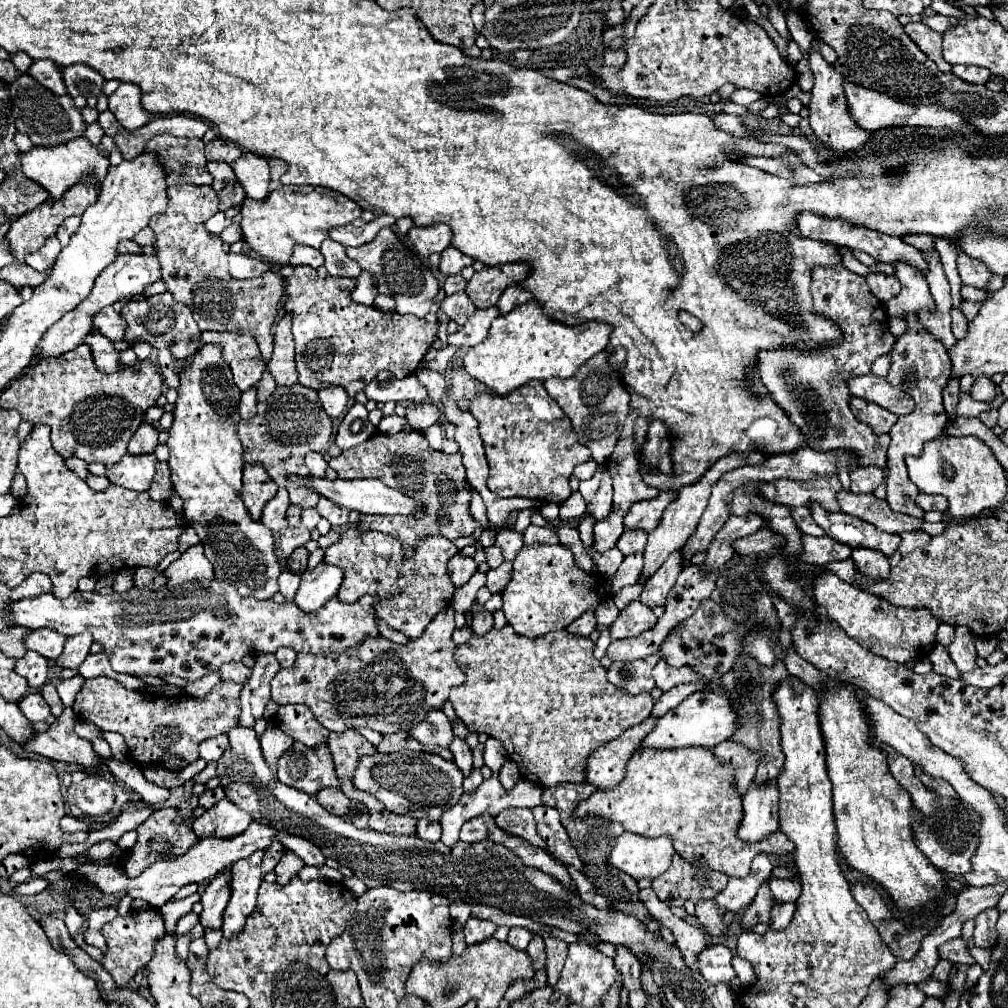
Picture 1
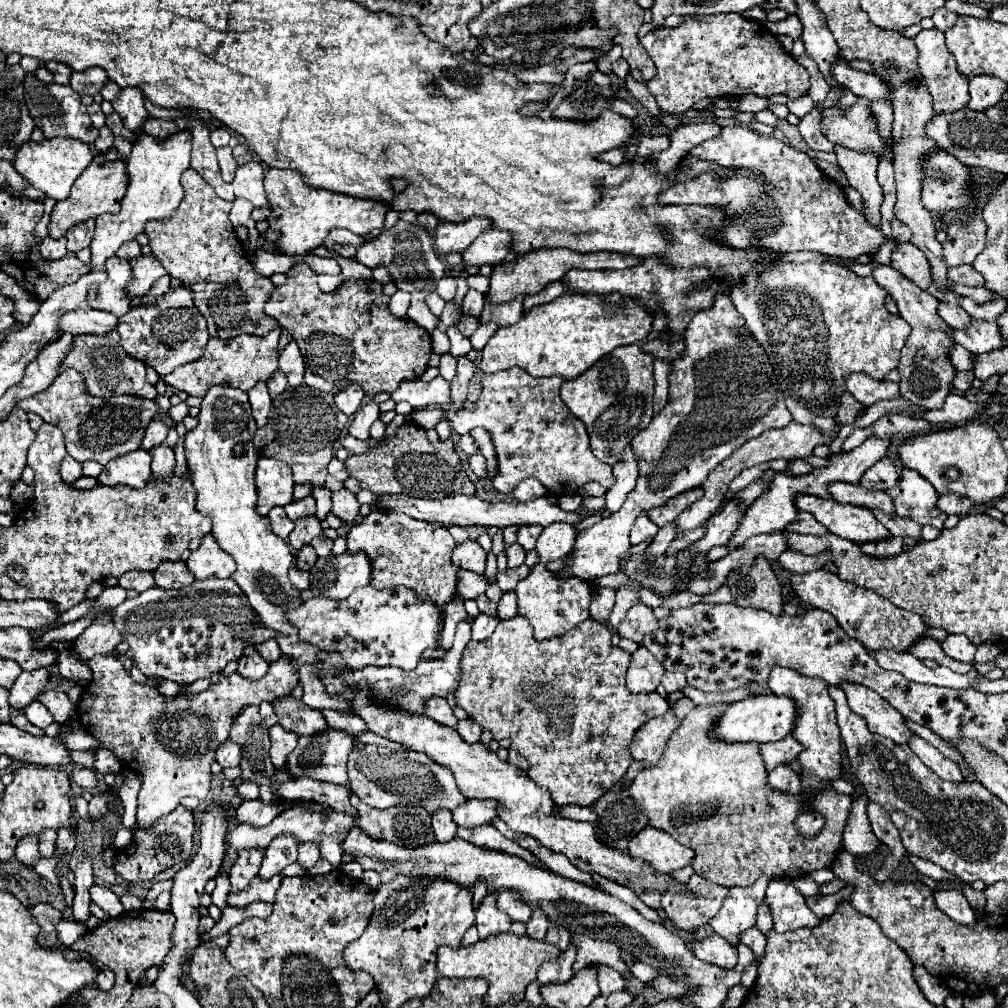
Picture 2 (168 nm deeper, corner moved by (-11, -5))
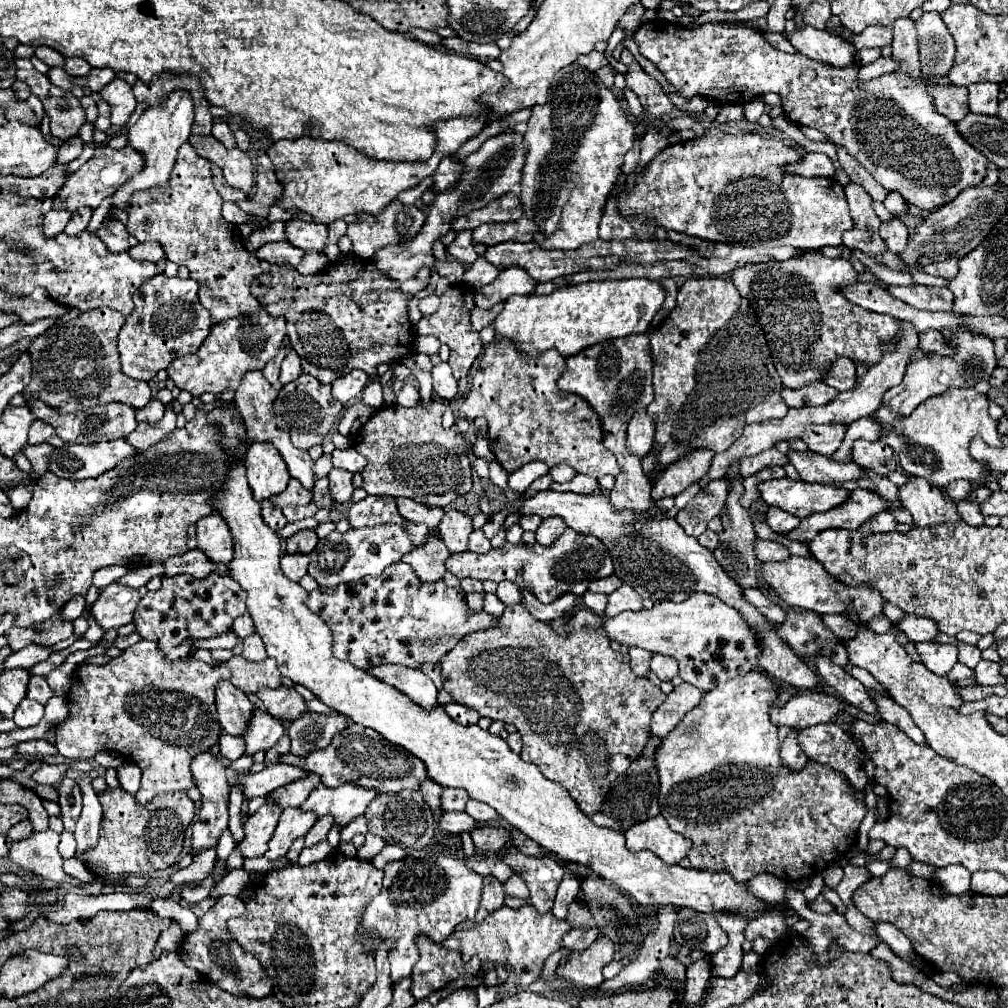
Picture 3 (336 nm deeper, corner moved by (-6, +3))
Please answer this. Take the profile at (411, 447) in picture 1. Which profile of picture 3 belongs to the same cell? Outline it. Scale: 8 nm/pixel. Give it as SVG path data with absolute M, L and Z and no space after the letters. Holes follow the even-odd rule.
M433 401L427 409L421 403L417 407L401 407L401 405L387 405L379 409L355 435L355 449L367 457L367 465L361 471L363 489L369 495L393 495L393 497L411 497L417 503L429 507L445 507L453 503L457 497L471 489L471 461L469 461L469 447L465 437L455 429L441 427L441 415L445 405L441 401Z

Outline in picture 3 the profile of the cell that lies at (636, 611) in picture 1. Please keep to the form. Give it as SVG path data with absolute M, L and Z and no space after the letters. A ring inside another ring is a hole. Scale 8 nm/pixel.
M621 585L615 593L609 595L609 605L605 615L615 617L621 611L639 611L643 609L643 599L631 589L631 585Z

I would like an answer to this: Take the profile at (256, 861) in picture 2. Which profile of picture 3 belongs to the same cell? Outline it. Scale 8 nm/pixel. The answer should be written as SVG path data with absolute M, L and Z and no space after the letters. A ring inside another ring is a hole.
M263 805L257 813L247 817L247 821L243 823L245 837L237 843L237 849L245 859L261 857L267 851L267 843L277 827L279 815L281 809L277 809L275 805Z

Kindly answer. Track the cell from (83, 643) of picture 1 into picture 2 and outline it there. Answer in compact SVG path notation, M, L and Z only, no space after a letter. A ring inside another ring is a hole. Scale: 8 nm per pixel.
M104 613L98 615L78 639L74 639L74 653L82 661L92 659L94 655L112 655L120 641L120 631L116 629L110 613Z

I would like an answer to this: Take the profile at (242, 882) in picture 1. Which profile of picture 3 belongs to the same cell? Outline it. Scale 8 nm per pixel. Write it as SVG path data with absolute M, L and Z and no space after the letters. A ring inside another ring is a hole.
M283 809L277 829L269 841L269 849L265 851L265 857L269 861L283 859L289 847L293 845L293 841L303 837L315 821L317 817L313 813L301 813L301 809Z

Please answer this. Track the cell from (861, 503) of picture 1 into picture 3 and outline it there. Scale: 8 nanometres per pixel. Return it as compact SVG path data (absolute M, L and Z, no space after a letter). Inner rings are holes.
M791 451L789 461L795 465L797 473L807 483L821 483L821 485L835 485L835 483L847 483L857 481L863 477L863 469L859 465L851 463L837 463L831 461L825 455L813 453L813 451Z

